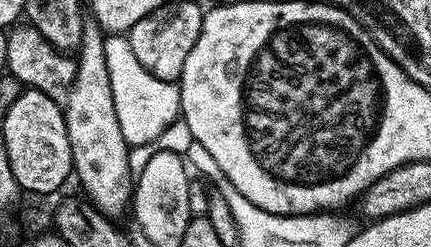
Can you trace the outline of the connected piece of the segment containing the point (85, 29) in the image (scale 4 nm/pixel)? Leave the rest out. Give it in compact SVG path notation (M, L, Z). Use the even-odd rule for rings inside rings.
M92 17L82 24L82 41L76 52L76 75L66 93L64 114L68 129L68 145L72 145L73 174L82 182L85 198L93 203L103 215L115 217L132 203L132 164L130 162L130 144L124 141L120 133L120 121L116 117L116 105L112 101L112 81L108 77L108 61L104 57L104 32Z

